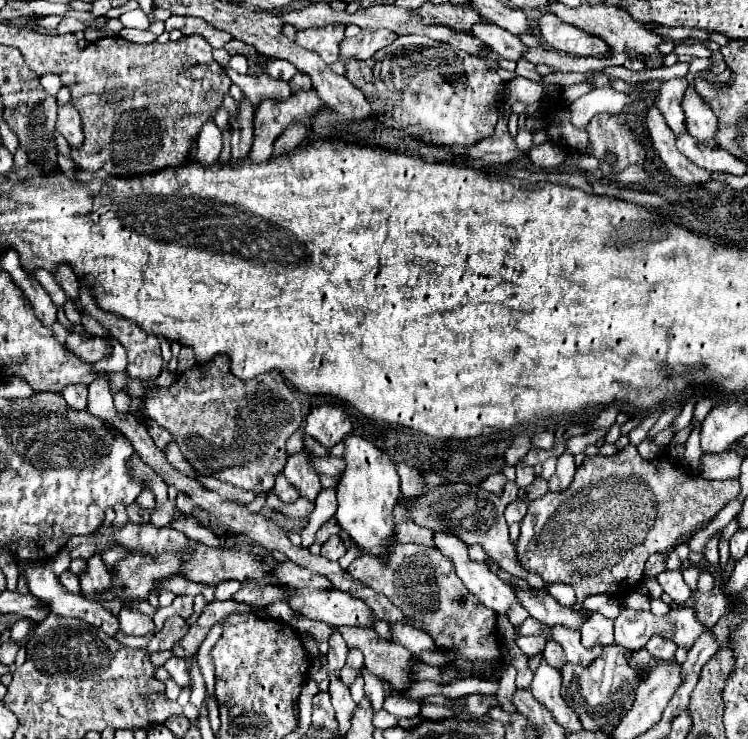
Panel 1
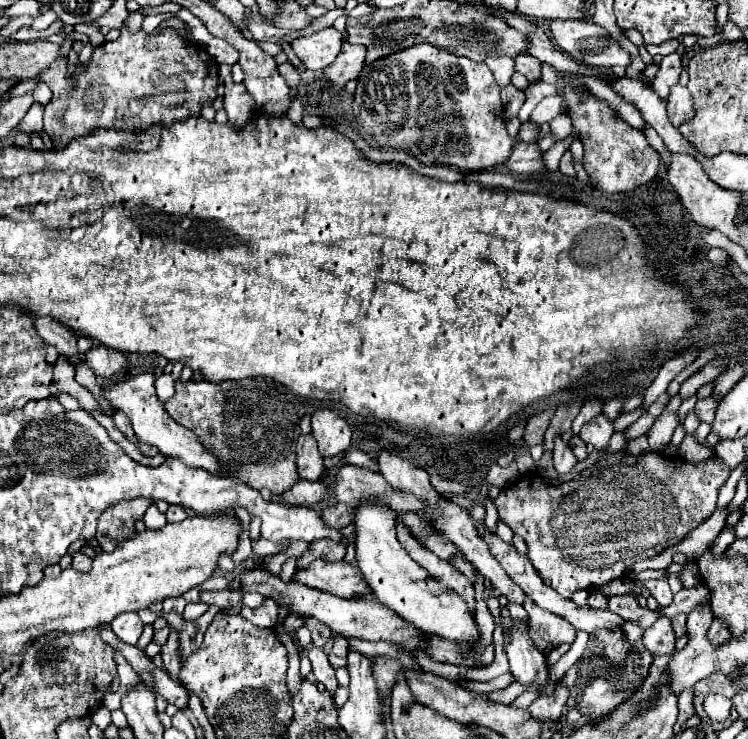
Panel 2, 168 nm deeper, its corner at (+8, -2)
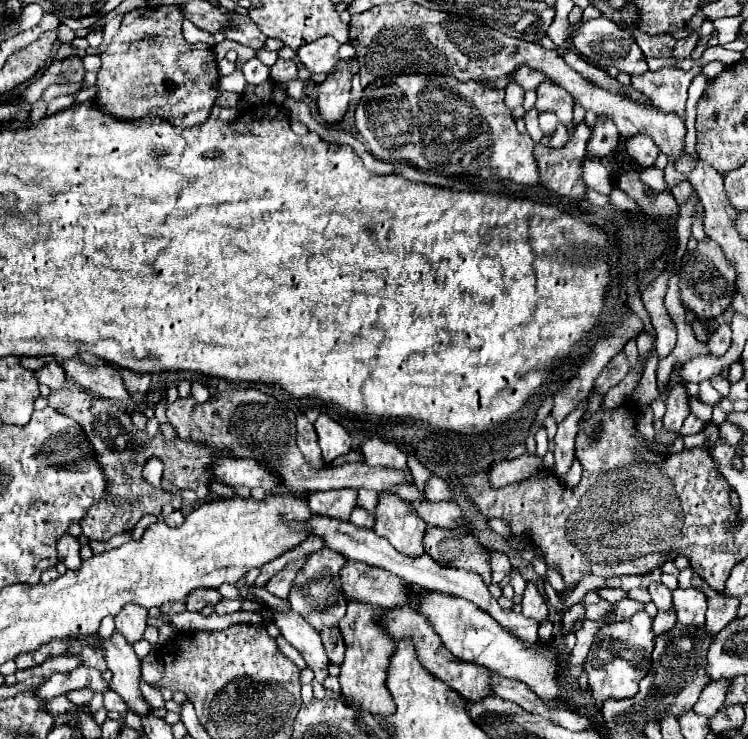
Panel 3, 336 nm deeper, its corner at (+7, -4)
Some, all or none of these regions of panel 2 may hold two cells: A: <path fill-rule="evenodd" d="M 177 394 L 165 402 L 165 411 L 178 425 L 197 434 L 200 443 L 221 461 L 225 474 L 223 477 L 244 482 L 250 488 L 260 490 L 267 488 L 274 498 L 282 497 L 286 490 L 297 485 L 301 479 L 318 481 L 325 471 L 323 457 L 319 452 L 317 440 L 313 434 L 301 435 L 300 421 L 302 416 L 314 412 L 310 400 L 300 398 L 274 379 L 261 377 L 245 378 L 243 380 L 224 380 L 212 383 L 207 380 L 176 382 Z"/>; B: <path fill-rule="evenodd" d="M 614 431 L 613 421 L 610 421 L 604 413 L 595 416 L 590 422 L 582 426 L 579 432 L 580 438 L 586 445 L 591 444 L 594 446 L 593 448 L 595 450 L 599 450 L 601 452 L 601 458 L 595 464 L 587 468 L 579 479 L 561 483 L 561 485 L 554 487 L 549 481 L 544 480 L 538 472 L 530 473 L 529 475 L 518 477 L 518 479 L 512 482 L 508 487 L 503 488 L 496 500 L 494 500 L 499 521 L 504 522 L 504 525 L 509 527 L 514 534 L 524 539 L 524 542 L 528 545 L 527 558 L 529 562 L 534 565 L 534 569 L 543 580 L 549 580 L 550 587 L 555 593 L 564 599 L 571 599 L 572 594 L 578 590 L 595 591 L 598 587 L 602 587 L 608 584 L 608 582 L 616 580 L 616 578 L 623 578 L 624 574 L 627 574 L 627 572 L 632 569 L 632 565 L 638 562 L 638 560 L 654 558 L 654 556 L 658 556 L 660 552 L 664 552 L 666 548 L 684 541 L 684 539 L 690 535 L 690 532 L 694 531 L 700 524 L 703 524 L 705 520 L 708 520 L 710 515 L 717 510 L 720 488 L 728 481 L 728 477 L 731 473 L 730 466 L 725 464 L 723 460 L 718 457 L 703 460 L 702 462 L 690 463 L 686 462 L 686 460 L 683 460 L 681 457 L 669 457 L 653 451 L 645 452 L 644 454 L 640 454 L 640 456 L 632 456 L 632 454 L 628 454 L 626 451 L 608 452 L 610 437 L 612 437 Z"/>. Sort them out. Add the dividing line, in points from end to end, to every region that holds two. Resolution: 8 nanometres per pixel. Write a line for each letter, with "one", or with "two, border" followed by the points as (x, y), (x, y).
A: two, border (300, 434), (296, 441), (295, 454), (297, 473), (301, 478)
B: one

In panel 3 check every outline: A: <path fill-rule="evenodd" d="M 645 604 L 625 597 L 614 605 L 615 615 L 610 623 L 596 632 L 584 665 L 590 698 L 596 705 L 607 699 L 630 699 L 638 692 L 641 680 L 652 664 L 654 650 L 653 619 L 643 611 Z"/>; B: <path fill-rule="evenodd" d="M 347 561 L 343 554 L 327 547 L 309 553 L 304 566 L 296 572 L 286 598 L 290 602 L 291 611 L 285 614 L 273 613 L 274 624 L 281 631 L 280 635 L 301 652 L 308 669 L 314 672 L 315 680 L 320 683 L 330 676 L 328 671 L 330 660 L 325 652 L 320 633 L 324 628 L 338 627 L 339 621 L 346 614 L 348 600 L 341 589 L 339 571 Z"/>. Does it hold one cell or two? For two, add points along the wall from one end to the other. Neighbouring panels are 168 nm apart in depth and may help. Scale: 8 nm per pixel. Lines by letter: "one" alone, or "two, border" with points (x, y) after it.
A: two, border (642, 611), (636, 611), (629, 617), (611, 622)
B: two, border (291, 611), (297, 612), (320, 632)

